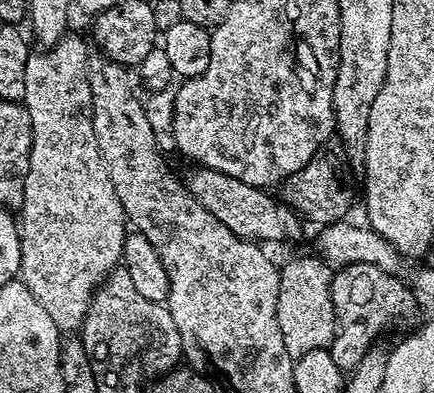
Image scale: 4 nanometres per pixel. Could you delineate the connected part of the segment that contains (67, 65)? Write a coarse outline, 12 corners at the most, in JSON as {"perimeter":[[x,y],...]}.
{"perimeter":[[85,41],[28,57],[20,279],[81,328],[128,220]]}

